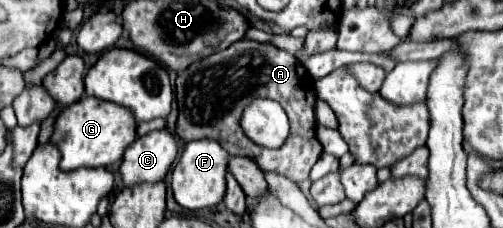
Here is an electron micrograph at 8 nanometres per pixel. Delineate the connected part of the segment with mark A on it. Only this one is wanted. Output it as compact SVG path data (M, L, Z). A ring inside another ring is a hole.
M244 38L232 44L228 50L194 62L176 78L176 102L176 136L182 142L202 138L216 140L230 156L248 156L256 160L264 172L276 172L292 182L306 180L322 154L322 144L316 138L314 78L292 54L276 48L274 44ZM258 96L272 96L272 100L280 102L288 112L290 136L278 150L268 150L250 142L240 128L242 110Z

